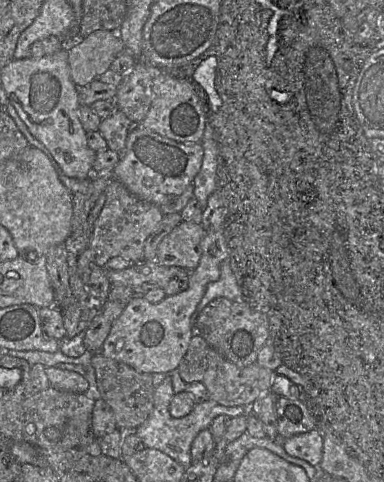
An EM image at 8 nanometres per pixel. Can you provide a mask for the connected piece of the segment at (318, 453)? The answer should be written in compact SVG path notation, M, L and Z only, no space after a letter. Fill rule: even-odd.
M318 429L282 439L284 450L291 456L319 466L323 453L323 437Z

